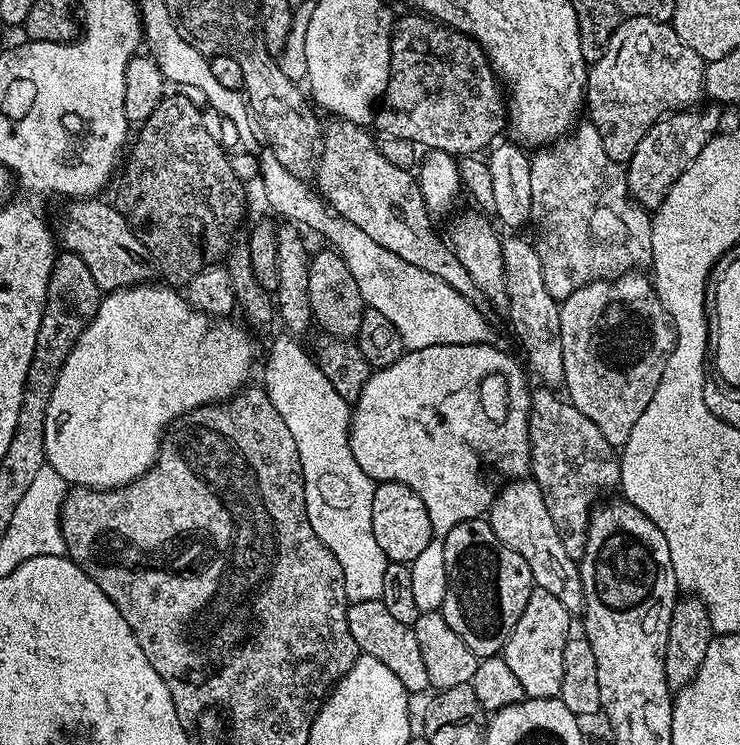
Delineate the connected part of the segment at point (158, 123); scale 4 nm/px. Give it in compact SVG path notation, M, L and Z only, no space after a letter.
M165 95L160 105L154 110L154 114L150 114L150 118L144 121L139 129L140 137L131 145L130 151L127 153L128 165L124 168L124 189L120 192L120 200L118 199L118 207L120 213L126 218L126 222L132 225L132 232L141 240L151 252L153 261L157 265L164 267L164 272L168 276L173 276L176 280L187 282L196 276L204 268L209 268L212 264L220 264L227 257L228 249L234 243L232 235L236 232L236 227L240 224L240 219L244 216L244 188L240 185L240 180L236 177L236 172L232 169L232 164L228 161L228 156L224 153L222 145L216 141L216 136L210 129L204 125L204 116L196 109L195 104L187 100L184 96Z

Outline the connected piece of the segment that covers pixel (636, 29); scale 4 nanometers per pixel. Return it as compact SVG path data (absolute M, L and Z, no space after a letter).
M635 16L619 24L602 58L588 69L586 116L588 112L587 119L602 134L606 154L627 165L650 126L670 112L695 109L706 96L705 67L705 60L678 38L671 23Z

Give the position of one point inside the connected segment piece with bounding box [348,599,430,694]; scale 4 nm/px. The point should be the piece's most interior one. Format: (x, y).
(377, 634)

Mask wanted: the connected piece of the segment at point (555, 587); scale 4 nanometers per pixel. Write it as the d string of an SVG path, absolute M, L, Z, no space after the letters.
M521 478L505 484L497 492L486 519L503 544L510 546L514 554L522 554L522 558L526 558L535 587L550 590L550 594L554 594L568 612L576 614L583 609L584 591L579 563L572 560L562 547L562 538L558 538L558 530L554 530L554 518L550 518L550 510L546 510L546 502L536 480Z

